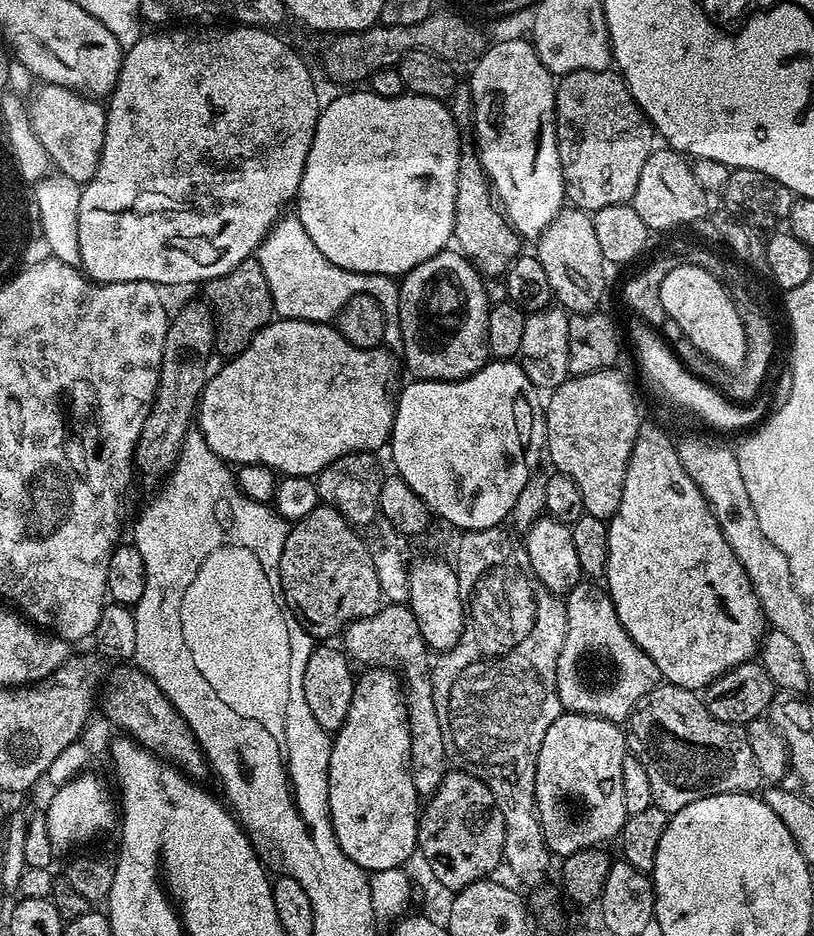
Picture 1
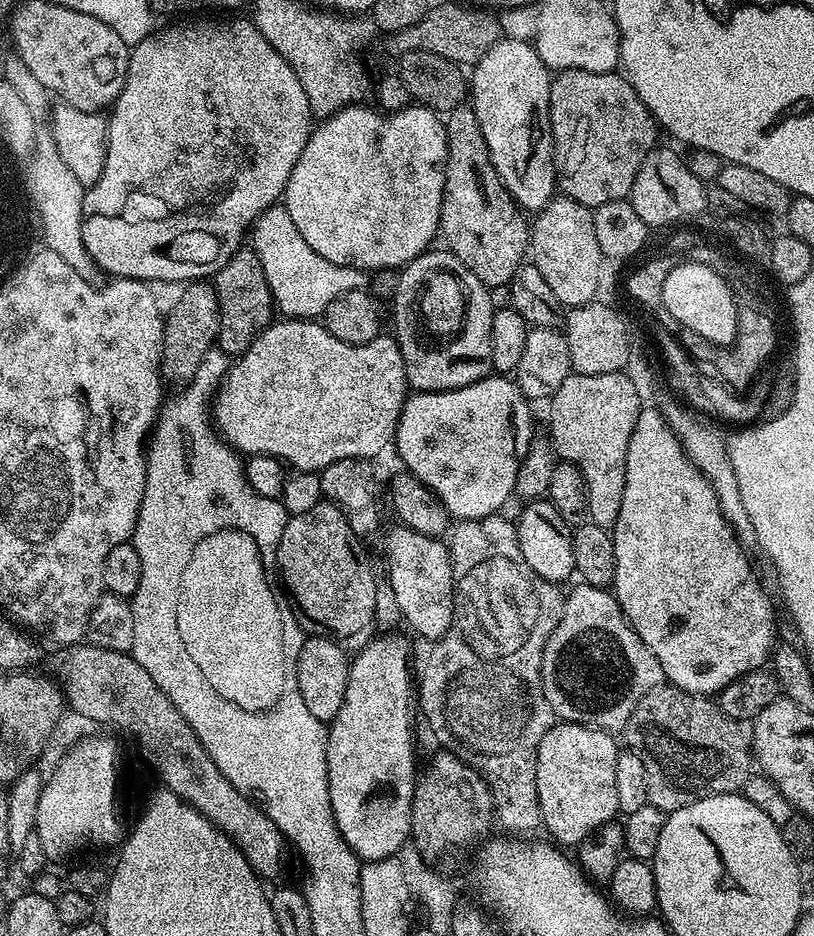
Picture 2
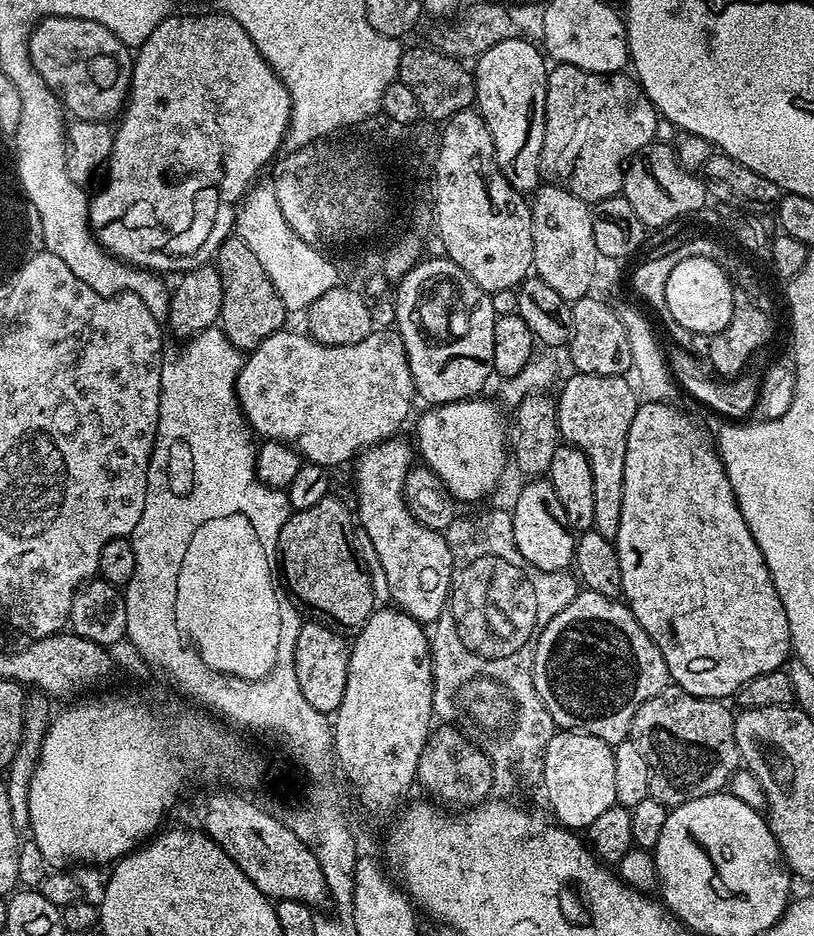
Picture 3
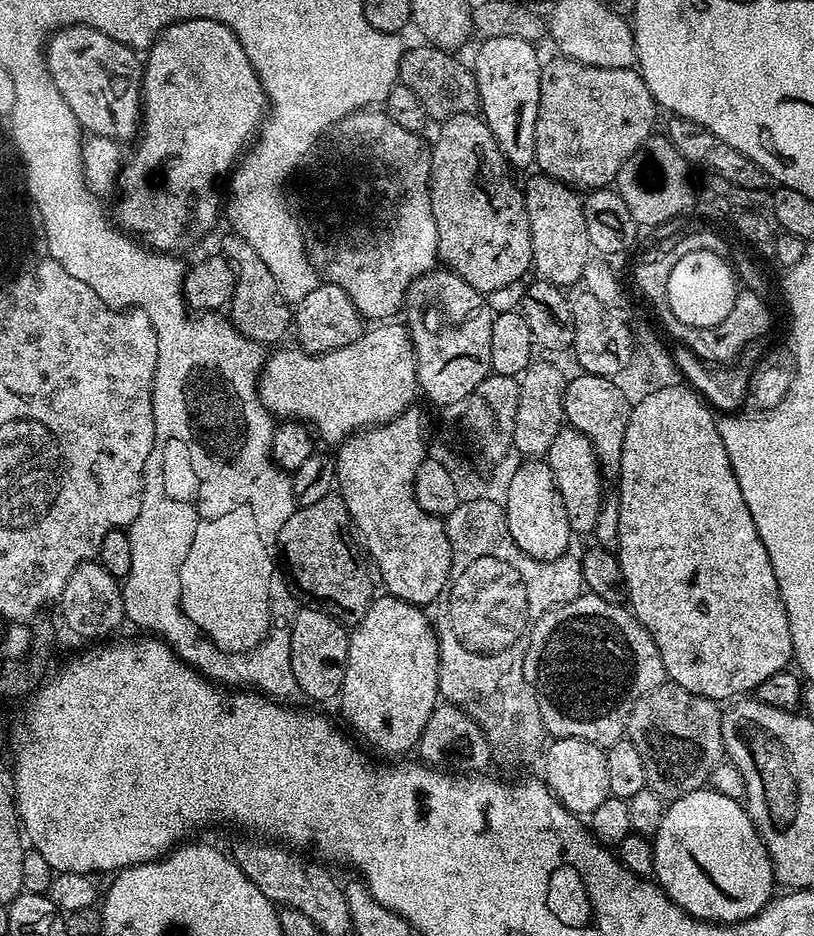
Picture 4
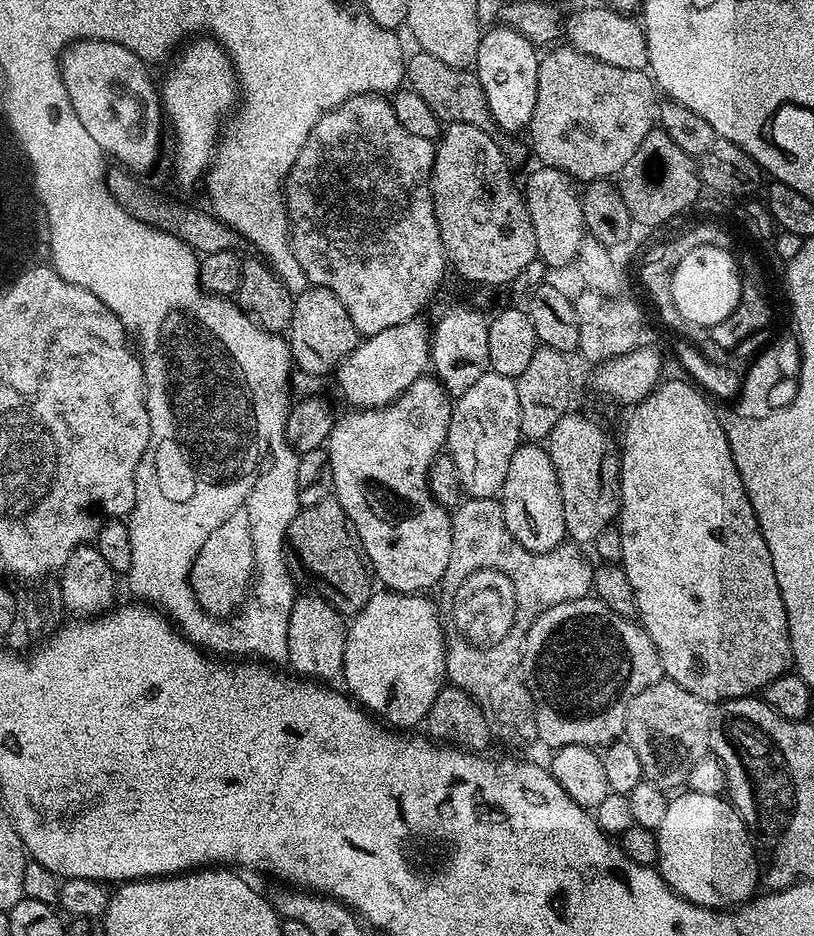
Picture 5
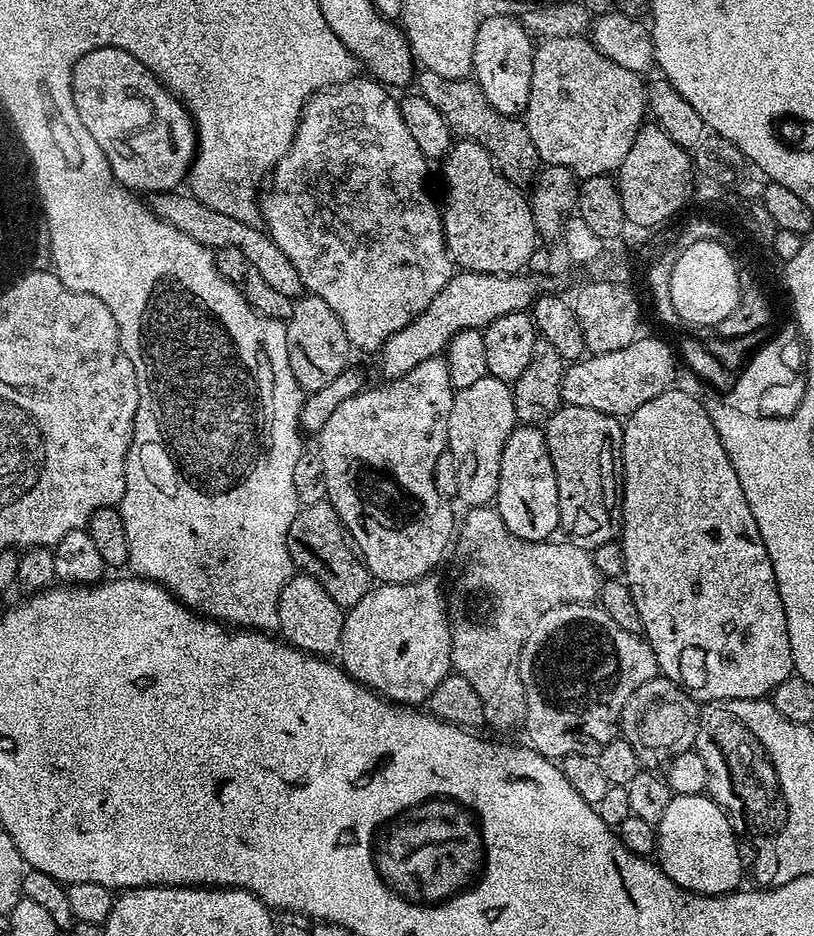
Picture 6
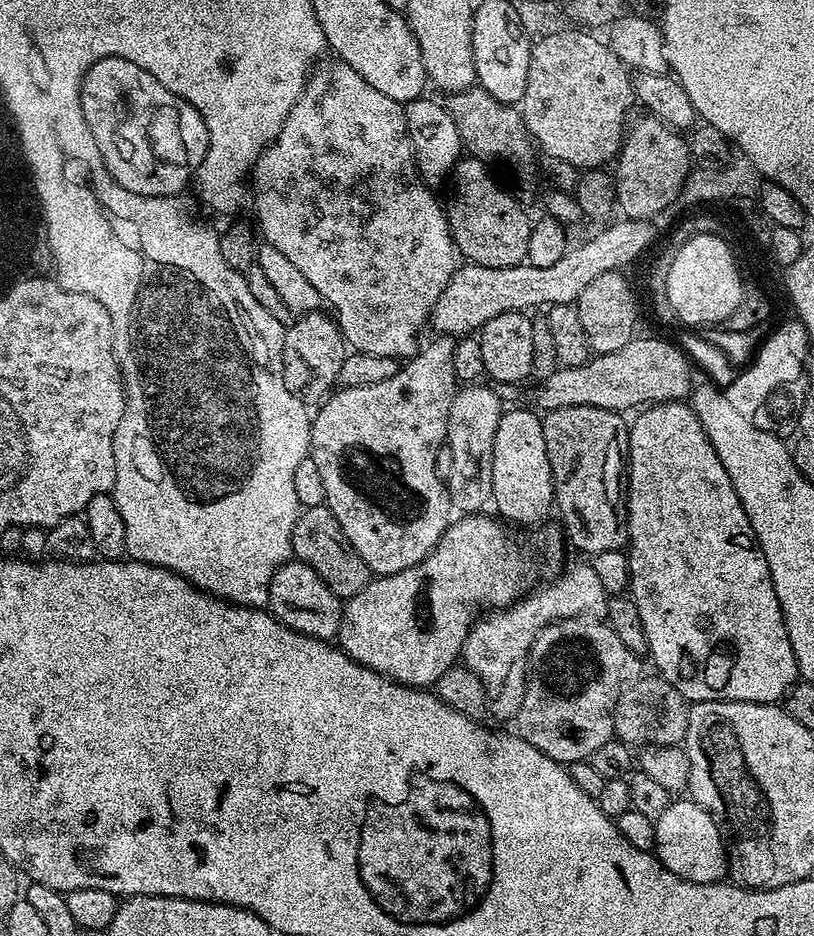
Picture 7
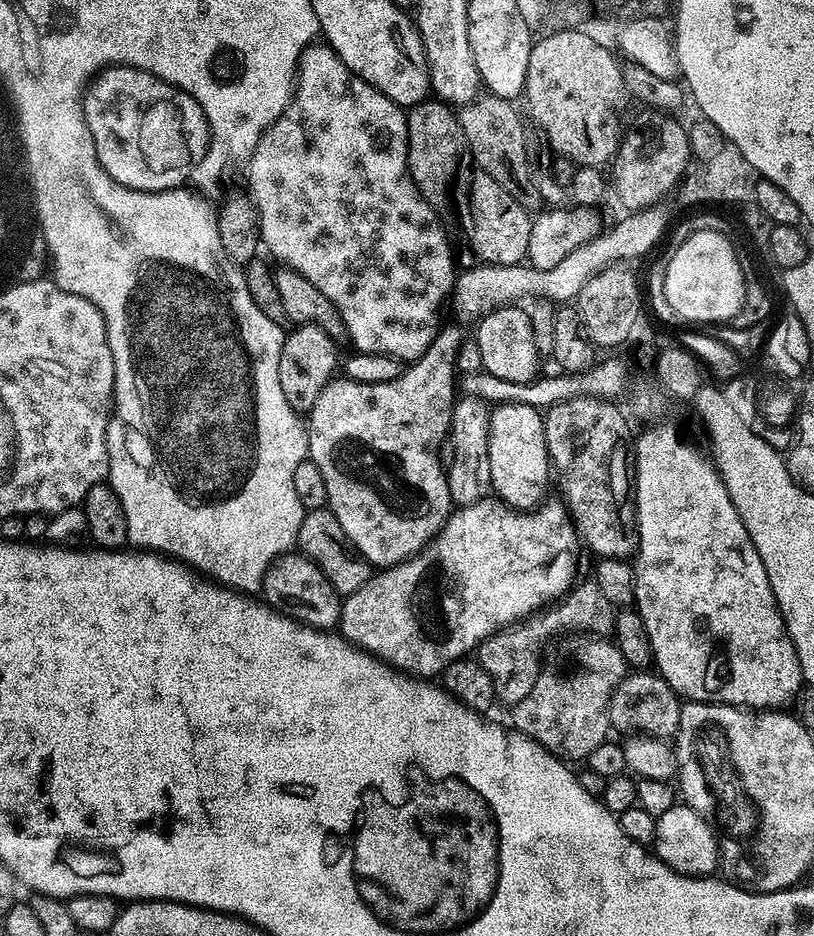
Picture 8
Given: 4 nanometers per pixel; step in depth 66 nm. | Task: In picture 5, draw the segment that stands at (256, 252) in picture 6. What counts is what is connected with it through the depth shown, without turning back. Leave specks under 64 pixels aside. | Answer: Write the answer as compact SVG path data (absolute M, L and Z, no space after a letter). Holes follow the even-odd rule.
M119 166L109 167L105 171L105 180L111 196L132 217L138 218L140 222L146 222L147 225L162 232L176 236L180 241L191 246L192 250L199 255L235 251L242 244L239 233L224 221L217 219L213 213L206 210L202 212L194 208L184 208L150 187L134 181L137 179L128 175L127 171Z

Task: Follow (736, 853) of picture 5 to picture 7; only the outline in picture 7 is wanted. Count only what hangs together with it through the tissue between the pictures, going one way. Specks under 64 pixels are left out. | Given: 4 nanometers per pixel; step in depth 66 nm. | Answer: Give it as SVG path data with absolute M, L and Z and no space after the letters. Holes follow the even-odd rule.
M680 798L671 804L666 814L656 822L656 846L654 854L678 878L695 884L714 884L725 879L728 872L726 841L715 818L691 798Z

